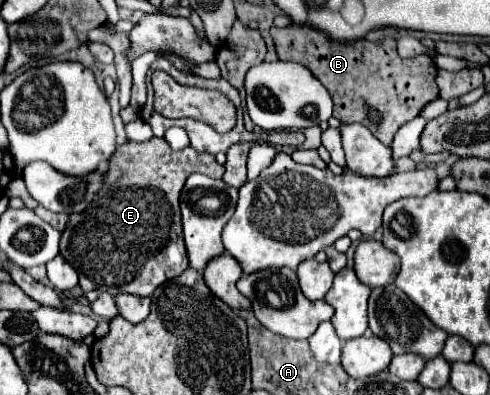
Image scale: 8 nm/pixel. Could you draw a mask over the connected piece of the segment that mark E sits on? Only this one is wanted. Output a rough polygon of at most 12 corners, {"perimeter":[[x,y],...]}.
{"perimeter":[[126,140],[70,214],[84,292],[150,296],[188,266],[180,190],[212,154]]}

